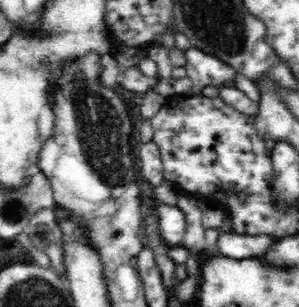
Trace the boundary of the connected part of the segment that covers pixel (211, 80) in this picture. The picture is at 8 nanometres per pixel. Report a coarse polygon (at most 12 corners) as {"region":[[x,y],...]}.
{"region":[[193,47],[186,75],[195,94],[209,86],[236,87],[240,74],[228,63]]}

